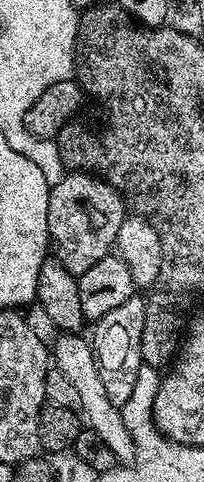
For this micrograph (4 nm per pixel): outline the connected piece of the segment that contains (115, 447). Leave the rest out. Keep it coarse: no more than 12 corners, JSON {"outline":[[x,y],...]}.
{"outline":[[59,332],[53,364],[80,391],[85,424],[115,462],[134,459],[119,406],[108,403],[91,342]]}

